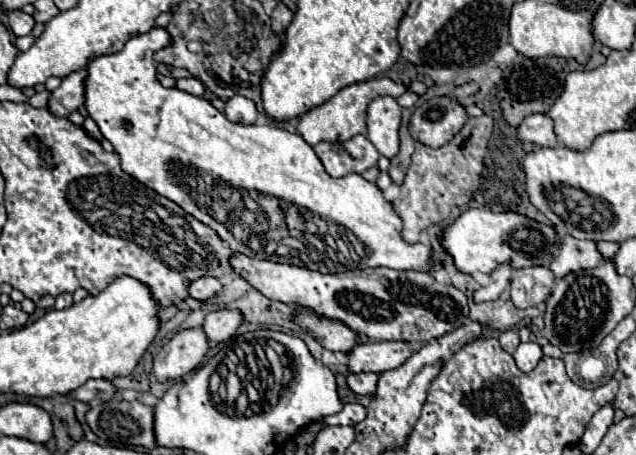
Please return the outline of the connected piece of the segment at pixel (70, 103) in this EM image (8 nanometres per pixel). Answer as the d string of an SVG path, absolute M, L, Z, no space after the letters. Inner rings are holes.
M86 69L70 73L68 77L62 79L62 85L52 91L50 107L48 107L50 113L58 117L66 117L70 111L78 109L84 103L86 91L82 91L82 79L86 79Z

